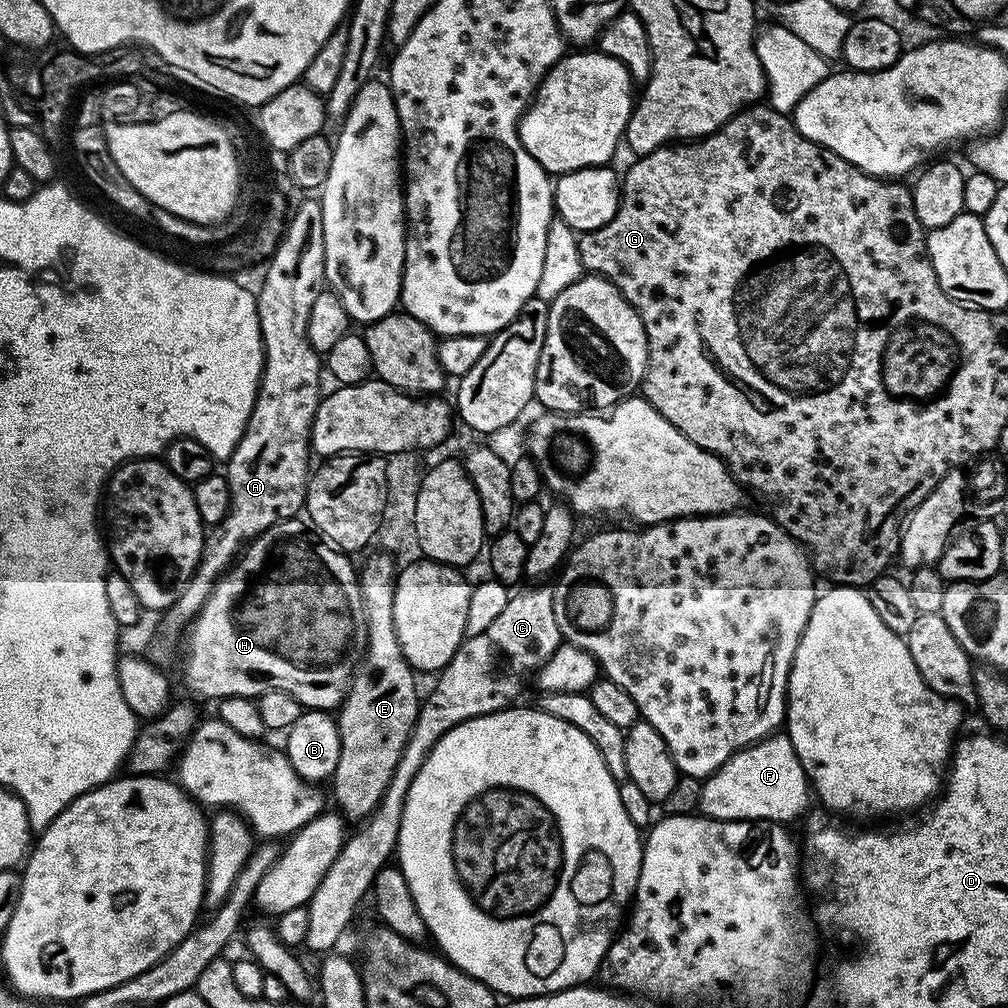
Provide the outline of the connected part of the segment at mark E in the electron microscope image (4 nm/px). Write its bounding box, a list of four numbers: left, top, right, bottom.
[330,550,422,821]

